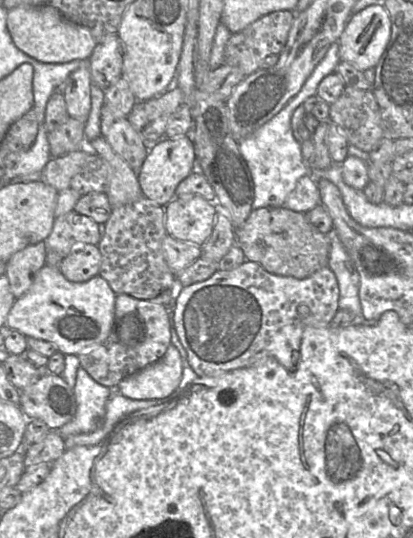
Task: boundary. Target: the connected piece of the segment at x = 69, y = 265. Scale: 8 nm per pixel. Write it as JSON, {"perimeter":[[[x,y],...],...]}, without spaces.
{"perimeter":[[[81,244],[65,256],[60,265],[63,276],[71,282],[86,282],[99,275],[101,253],[97,245]]]}

